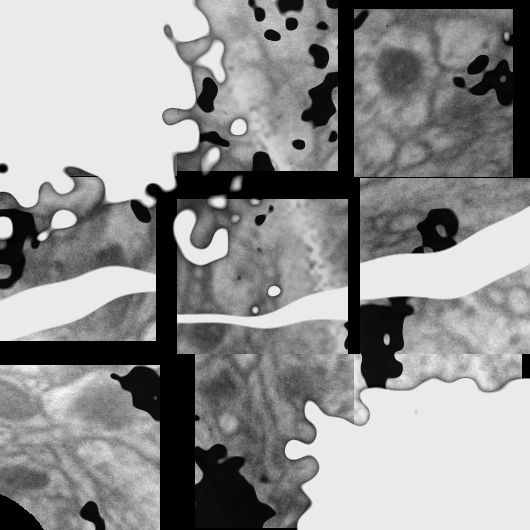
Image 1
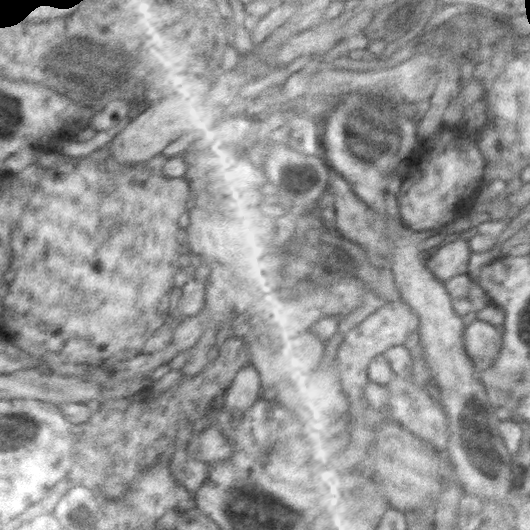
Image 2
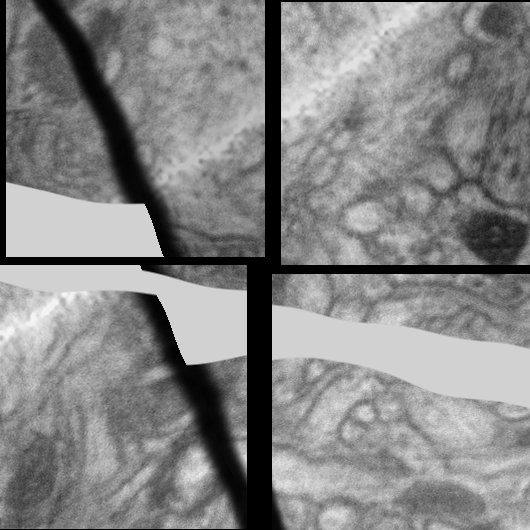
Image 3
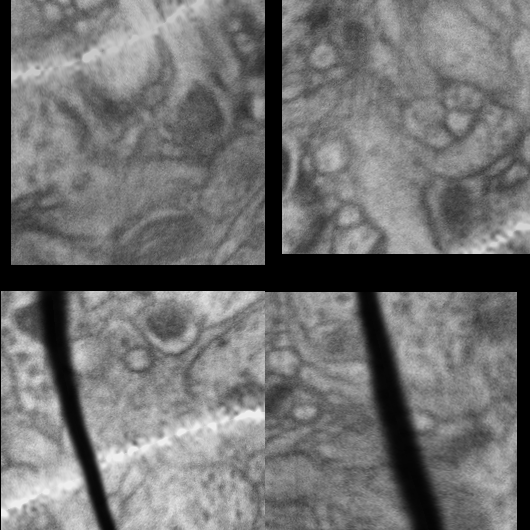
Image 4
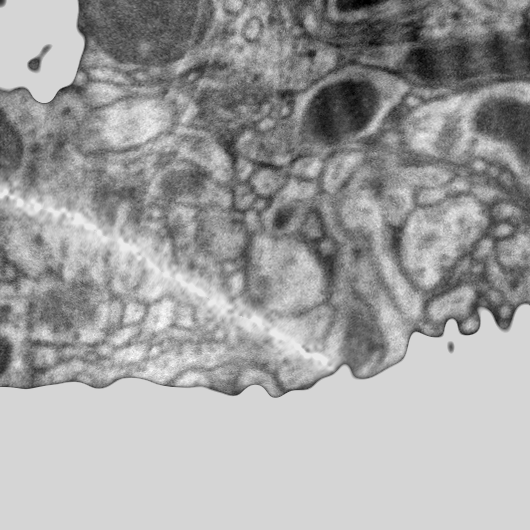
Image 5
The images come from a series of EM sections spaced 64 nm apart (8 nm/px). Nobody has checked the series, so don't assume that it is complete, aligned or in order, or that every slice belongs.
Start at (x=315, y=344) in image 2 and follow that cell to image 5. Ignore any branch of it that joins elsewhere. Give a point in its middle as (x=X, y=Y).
(x=295, y=373)

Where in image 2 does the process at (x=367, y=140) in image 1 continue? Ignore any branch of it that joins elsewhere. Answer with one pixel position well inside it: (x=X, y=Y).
(x=208, y=444)

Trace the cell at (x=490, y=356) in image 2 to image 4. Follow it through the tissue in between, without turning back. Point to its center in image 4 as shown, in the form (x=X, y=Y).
(x=331, y=158)

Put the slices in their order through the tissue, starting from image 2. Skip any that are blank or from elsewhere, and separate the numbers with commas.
2, 3, 4, 1, 5

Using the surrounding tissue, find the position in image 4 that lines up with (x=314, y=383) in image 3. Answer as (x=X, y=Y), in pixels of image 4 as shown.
(x=502, y=171)

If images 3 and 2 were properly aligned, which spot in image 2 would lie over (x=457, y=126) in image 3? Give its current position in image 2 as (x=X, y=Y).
(x=155, y=486)

